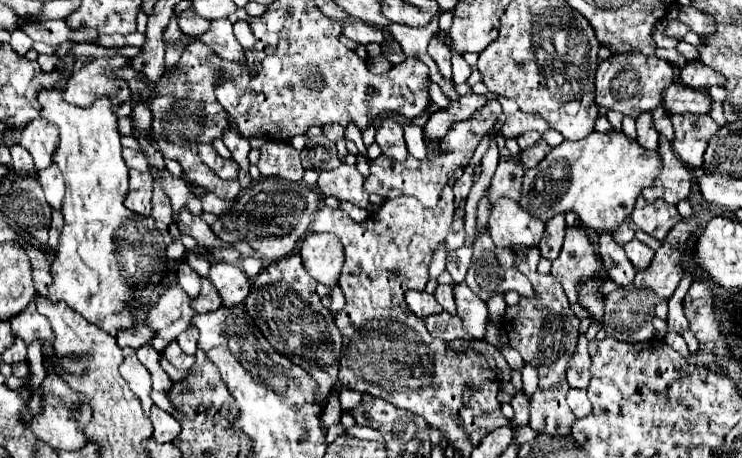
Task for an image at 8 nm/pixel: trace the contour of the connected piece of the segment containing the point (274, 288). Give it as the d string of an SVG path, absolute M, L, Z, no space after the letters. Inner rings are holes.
M291 253L269 263L263 273L253 279L245 307L267 341L293 363L309 369L319 381L319 391L327 397L337 383L341 337L333 323L333 315L319 303L315 287L317 281L305 271L299 253Z

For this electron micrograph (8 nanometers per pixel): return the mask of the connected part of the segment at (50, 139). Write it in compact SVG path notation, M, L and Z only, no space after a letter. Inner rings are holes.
M37 117L23 129L19 145L31 153L37 169L45 169L53 163L53 155L59 145L59 133L55 131L55 125Z

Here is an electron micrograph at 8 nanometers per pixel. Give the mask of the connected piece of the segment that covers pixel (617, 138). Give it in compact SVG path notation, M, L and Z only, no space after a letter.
M621 131L591 133L581 141L563 141L547 157L523 175L523 199L527 211L537 211L543 221L559 213L577 213L583 227L613 233L629 219L643 187L659 173L659 153L643 149Z

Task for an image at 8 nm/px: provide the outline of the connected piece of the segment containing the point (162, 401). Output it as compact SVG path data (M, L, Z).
M152 390L152 394L150 394L150 397L153 403L164 411L171 413L171 411L173 410L171 403L167 397L167 393L165 391Z

